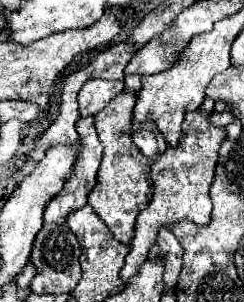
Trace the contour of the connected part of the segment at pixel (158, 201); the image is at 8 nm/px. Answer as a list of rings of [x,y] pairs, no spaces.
[[[203,110],[189,112],[183,122],[183,134],[179,138],[177,148],[167,148],[165,154],[161,154],[151,164],[151,182],[153,182],[153,198],[149,206],[139,214],[135,224],[135,236],[131,242],[131,250],[125,258],[125,266],[119,272],[121,280],[127,284],[137,272],[139,266],[147,260],[149,250],[157,242],[157,234],[163,226],[173,228],[179,220],[191,220],[197,226],[207,226],[209,214],[211,214],[211,198],[209,198],[209,186],[215,174],[215,164],[219,158],[219,148],[225,140],[225,128],[215,128],[207,122],[209,114]]]

